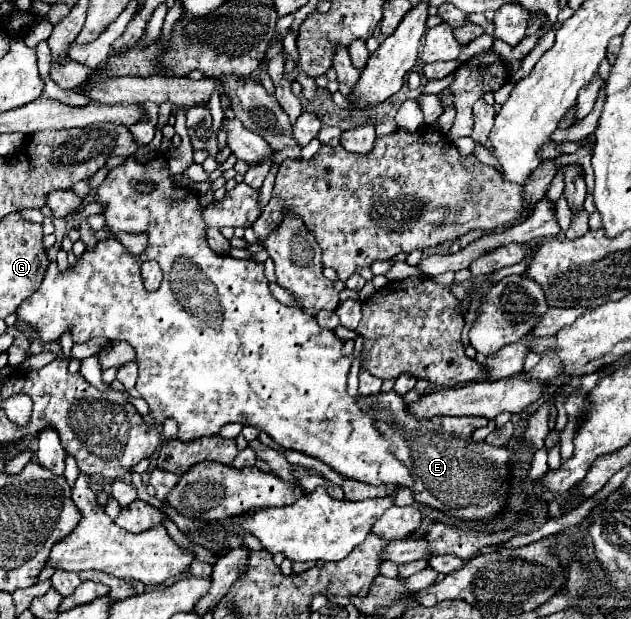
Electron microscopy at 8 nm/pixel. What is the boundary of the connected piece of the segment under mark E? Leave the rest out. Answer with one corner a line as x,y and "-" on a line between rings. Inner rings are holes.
156,156
154,160
142,164
138,162
136,158
128,158
124,164
112,168
106,176
106,180
96,188
96,196
94,196
94,202
102,204
104,206
104,220
106,220
106,228
108,232
148,232
150,240
148,240
148,248
144,252
144,256
136,258
136,256
130,256
126,252
126,248
114,238
114,234
110,234
106,240
102,242
96,242
96,248
94,250
84,250
84,254
76,260
74,266
68,266
66,270
58,270
56,268
56,262
50,260
48,264
48,270
46,270
46,276
44,276
44,282
40,286
40,290
36,290
36,294
32,294
28,300
24,300
24,304
20,308
16,308
16,316
20,322
28,324
38,336
42,342
50,344
50,342
56,342
60,340
60,336
64,332
70,332
72,334
72,340
78,344
78,342
86,342
90,338
106,338
106,340
124,340
128,342
134,352
136,352
136,360
138,360
138,368
140,368
140,376
138,376
138,382
136,382
136,390
140,392
140,396
150,404
150,414
156,422
164,422
168,416
174,416
178,420
178,438
180,440
194,440
194,438
200,438
200,436
212,436
212,434
218,434
220,428
228,422
240,422
240,424
250,424
266,434
270,434
282,448
288,448
288,450
298,450
298,452
304,452
308,456
314,456
322,462
326,462
328,466
332,466
336,472
340,472
342,476
346,478
354,478
354,480
360,480
360,482
366,482
366,484
394,484
394,486
408,486
414,490
414,498
416,502
422,502
426,506
432,506
432,508
438,508
438,510
444,510
452,516
456,516
458,520
484,520
484,518
492,518
500,512
500,508
504,506
504,500
506,500
506,494
508,494
508,458
510,458
510,452
506,448
498,448
498,446
490,446
490,444
476,444
472,442
472,430
476,428
482,428
488,424
488,418
450,418
450,416
436,416
432,420
418,420
414,416
410,416
406,412
406,404
402,400
402,396
398,395
394,390
387,393
380,392
372,398
352,398
348,396
346,392
346,376
348,376
348,370
352,366
352,360
354,356
342,356
342,348
344,348
344,340
340,340
336,336
334,330
326,330
326,328
320,328
318,322
314,320
312,314
308,314
306,310
300,310
296,306
284,306
280,304
270,288
268,288
268,278
264,276
264,264
260,262
254,262
254,260
238,260
238,258
233,258
230,255
218,255
212,252
212,248
208,246
208,240
206,240
206,230
208,228
224,228
224,227
251,227
254,220
260,216
260,206
258,206
258,192
256,190
250,190
244,182
240,182
234,190
226,192
224,200
220,202
212,202
208,206
202,206
200,204
200,198
196,194
192,194
188,188
180,188
176,186
174,182
174,176
170,174
170,168
168,168
168,160
166,156
-
138,184
152,184
154,190
144,194
138,190
-
148,258
154,258
162,272
164,272
164,280
162,280
162,286
154,292
148,292
142,284
142,276
140,276
140,264
142,260
148,260

